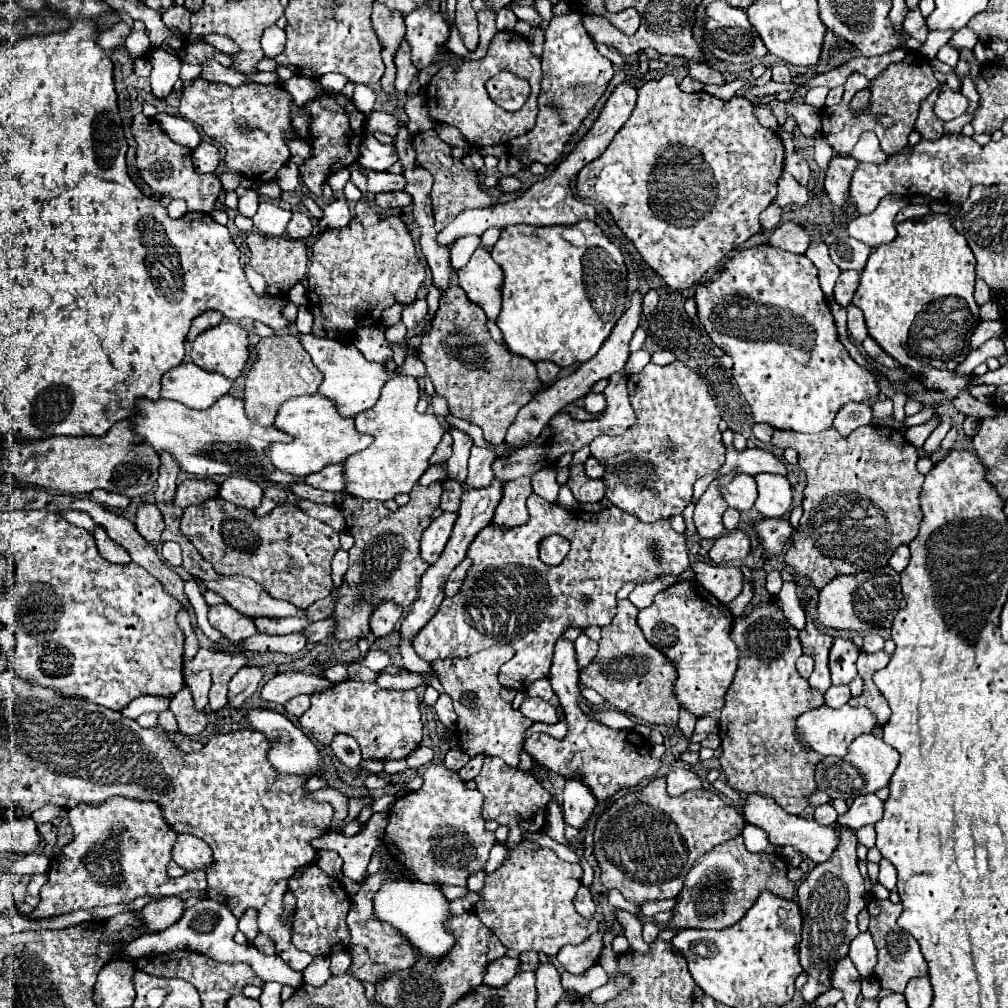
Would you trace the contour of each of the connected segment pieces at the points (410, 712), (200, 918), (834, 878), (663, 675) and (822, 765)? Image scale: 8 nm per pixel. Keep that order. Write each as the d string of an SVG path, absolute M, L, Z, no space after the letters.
M342 681L324 693L312 695L310 709L300 717L300 725L308 729L316 741L330 745L332 737L346 733L354 737L364 759L404 759L422 741L420 699L416 691L384 691L376 683Z
M204 899L204 901L196 903L194 907L186 909L184 915L168 929L158 931L158 933L142 933L140 937L136 937L132 943L128 943L122 959L132 961L136 957L154 957L158 953L172 953L172 951L180 951L180 949L190 949L190 951L202 953L218 963L248 963L250 967L254 967L254 973L264 983L278 981L278 983L290 985L290 987L302 985L302 973L290 971L288 965L278 955L266 957L266 955L258 953L258 949L254 949L254 945L238 945L234 941L236 931L238 931L238 919L230 913L230 909L224 903Z
M834 823L834 829L840 837L840 849L832 853L826 863L816 865L806 879L798 887L798 903L800 913L804 919L802 925L802 943L800 943L800 965L802 971L808 975L806 985L802 987L802 997L806 1001L816 999L820 993L826 993L830 985L832 971L836 963L848 955L850 941L860 933L856 915L866 907L868 893L866 881L858 871L858 857L856 857L856 833L846 825Z
M628 599L618 601L616 617L610 625L602 627L598 655L590 665L580 669L580 685L596 689L610 705L630 717L636 717L638 721L674 727L680 711L680 703L672 693L676 669L656 647L644 639L640 627L636 625L636 615L638 607L634 603Z
M866 733L856 737L850 747L846 757L824 757L818 765L816 765L816 785L820 791L828 793L828 797L836 799L844 799L844 801L854 801L858 795L864 793L874 793L880 787L886 787L894 769L898 767L898 751L890 745L886 745L880 737Z

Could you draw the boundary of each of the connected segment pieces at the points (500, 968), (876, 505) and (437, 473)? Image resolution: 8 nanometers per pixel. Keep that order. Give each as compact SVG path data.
M500 957L498 961L492 961L486 967L486 975L484 975L484 983L490 987L502 987L506 985L514 975L516 975L516 967L518 967L518 959L512 961L510 957Z
M834 427L824 429L816 435L794 433L792 429L774 429L770 443L778 449L794 449L798 451L798 465L804 469L808 477L808 485L804 489L804 515L800 519L798 531L792 535L788 551L794 555L786 555L786 565L800 573L810 581L810 587L820 591L830 579L844 573L860 573L860 571L874 571L888 565L890 555L896 547L910 543L918 535L918 525L922 521L918 495L924 483L924 475L918 473L916 461L918 453L916 447L910 445L900 431L896 431L894 443L894 429L890 427L858 427L848 437L842 437Z
M430 467L427 469L426 473L422 475L419 480L419 483L427 487L428 483L434 483L434 481L444 481L448 475L446 475L446 469L442 469L442 467Z

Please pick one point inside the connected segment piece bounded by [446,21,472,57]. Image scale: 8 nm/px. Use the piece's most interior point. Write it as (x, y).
(454, 45)

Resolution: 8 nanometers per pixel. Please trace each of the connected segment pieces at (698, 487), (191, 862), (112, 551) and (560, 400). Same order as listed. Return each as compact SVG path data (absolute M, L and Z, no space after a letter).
M712 473L712 475L706 475L706 477L702 477L702 479L698 479L696 483L694 483L694 503L698 503L698 499L704 495L704 491L706 491L706 487L714 481L714 477L720 477L718 473Z
M178 833L176 835L178 841L174 843L174 853L172 853L172 859L184 867L186 871L190 869L204 869L206 865L212 863L212 851L210 847L194 837L194 835L184 835L184 833Z
M96 525L96 529L94 529L94 539L96 539L100 555L106 561L110 561L110 563L128 563L126 549L122 549L116 541L110 541L110 537L106 537L106 531L100 525Z
M634 291L632 299L630 299L630 307L628 307L628 309L624 311L624 315L618 319L618 323L614 325L614 329L612 329L608 341L602 345L602 349L596 353L596 357L590 359L590 361L586 361L586 363L582 363L572 375L568 375L568 377L564 377L564 379L558 379L552 387L548 387L544 393L538 393L528 405L524 405L524 407L518 411L518 417L514 419L514 423L510 425L510 429L508 429L508 433L506 433L506 443L510 443L512 447L520 447L520 445L526 445L526 443L534 441L534 439L540 435L540 431L548 425L548 421L550 421L558 411L564 409L564 405L568 405L568 403L572 403L572 401L576 401L576 399L588 395L590 387L592 387L596 381L608 379L610 375L624 371L626 359L628 359L628 355L630 355L630 353L628 353L628 343L630 343L632 333L636 331L636 327L638 327L638 323L640 323L640 311L642 311L640 307L642 307L642 295L640 295L640 291Z

